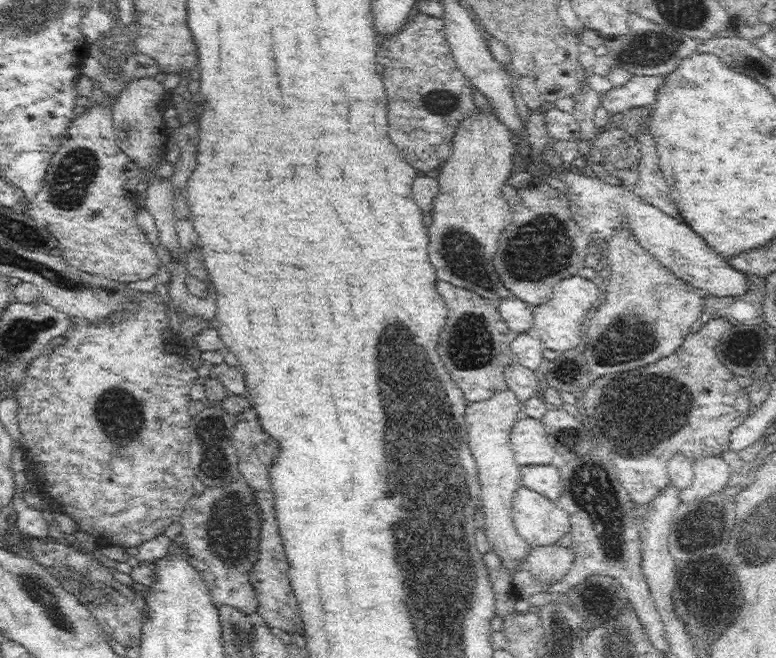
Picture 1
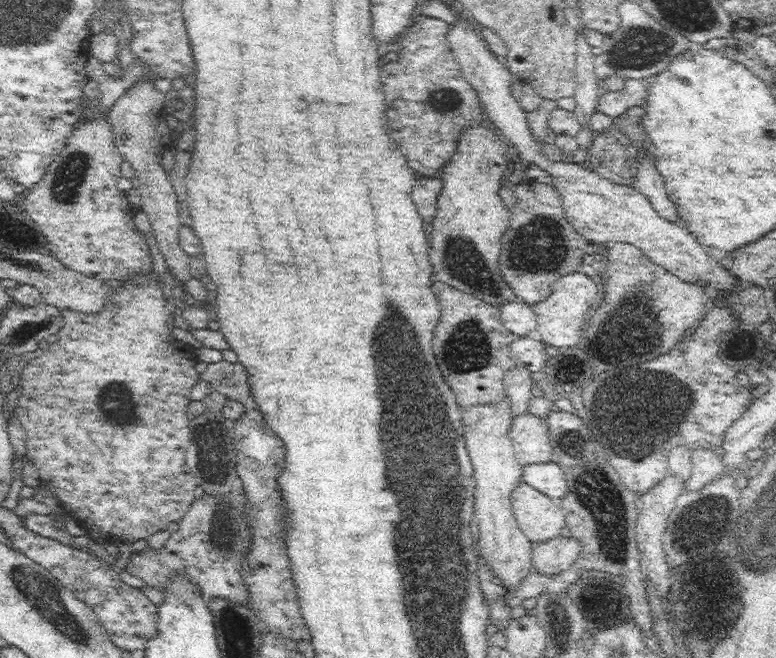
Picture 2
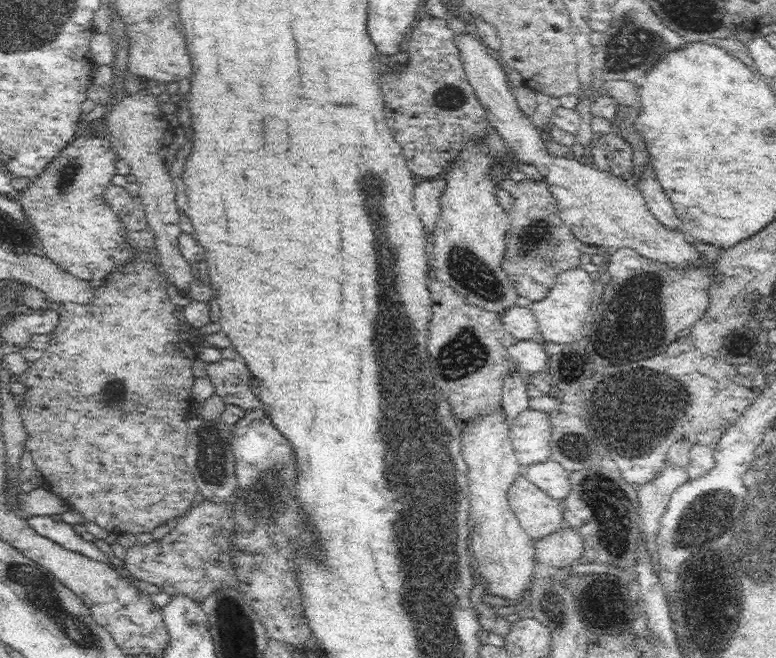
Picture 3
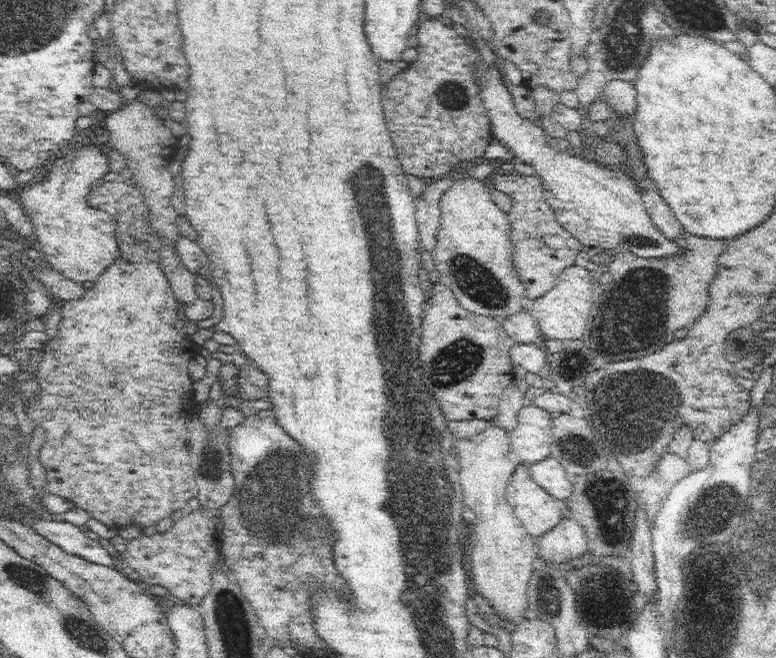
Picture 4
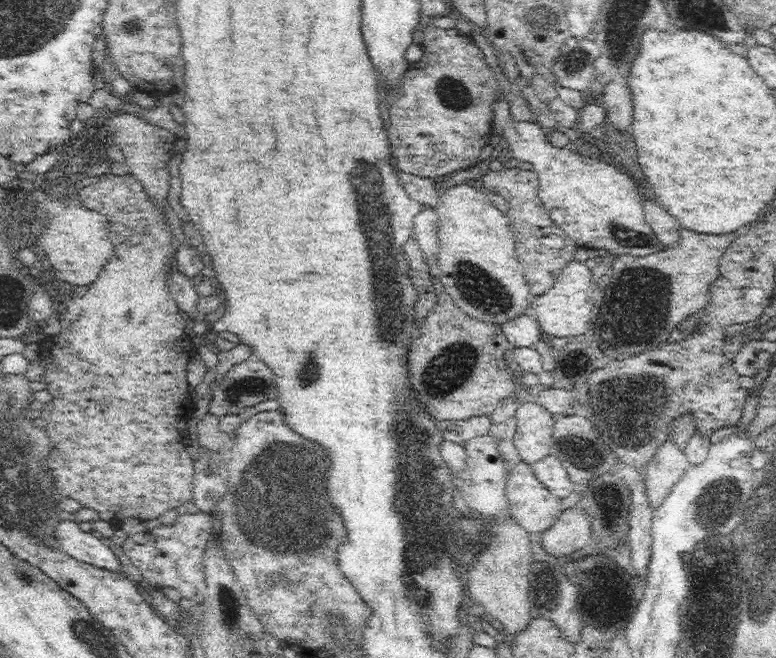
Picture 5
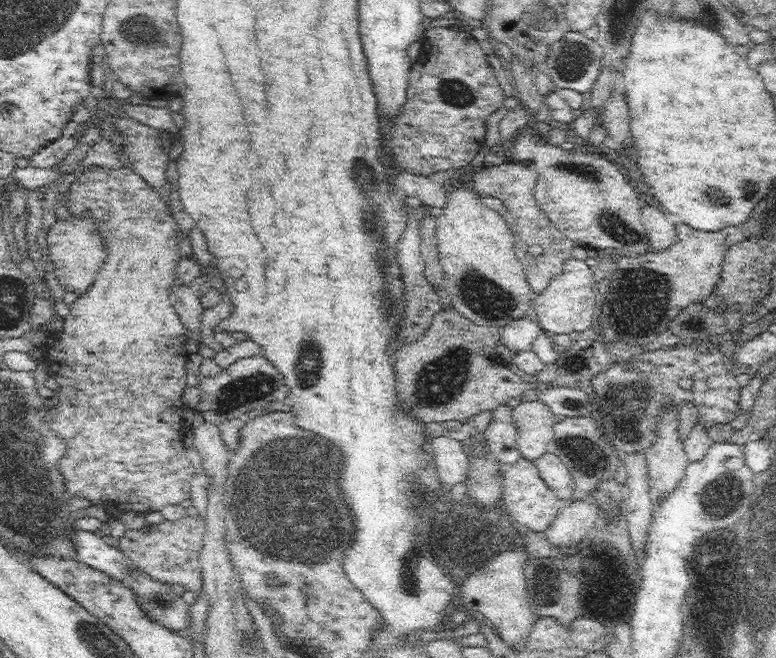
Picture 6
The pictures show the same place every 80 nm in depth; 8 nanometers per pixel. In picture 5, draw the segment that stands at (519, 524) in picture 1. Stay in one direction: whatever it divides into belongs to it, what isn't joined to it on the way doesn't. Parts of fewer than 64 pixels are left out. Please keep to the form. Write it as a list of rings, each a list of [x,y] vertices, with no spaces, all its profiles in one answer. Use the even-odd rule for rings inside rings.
[[[522,460],[508,466],[505,495],[510,518],[528,534],[544,533],[556,522],[561,511],[560,499],[538,480],[533,466]]]

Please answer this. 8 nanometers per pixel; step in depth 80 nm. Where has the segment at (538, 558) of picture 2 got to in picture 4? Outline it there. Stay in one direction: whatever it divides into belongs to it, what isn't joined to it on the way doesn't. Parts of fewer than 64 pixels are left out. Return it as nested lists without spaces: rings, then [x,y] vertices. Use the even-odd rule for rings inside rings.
[[[573,516],[562,517],[554,528],[540,536],[538,555],[546,562],[564,563],[586,553],[588,543],[585,526]]]

